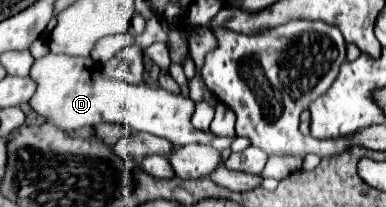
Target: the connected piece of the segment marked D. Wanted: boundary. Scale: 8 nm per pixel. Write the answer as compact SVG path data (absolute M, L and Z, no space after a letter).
M48 54L34 60L30 68L30 78L36 82L36 92L30 98L30 108L40 114L46 122L62 128L64 132L74 132L84 126L98 126L100 122L120 124L126 130L150 132L154 136L166 138L170 144L210 144L210 132L198 132L190 123L195 103L182 94L168 92L158 84L128 84L112 80L96 70L92 58L74 58Z

